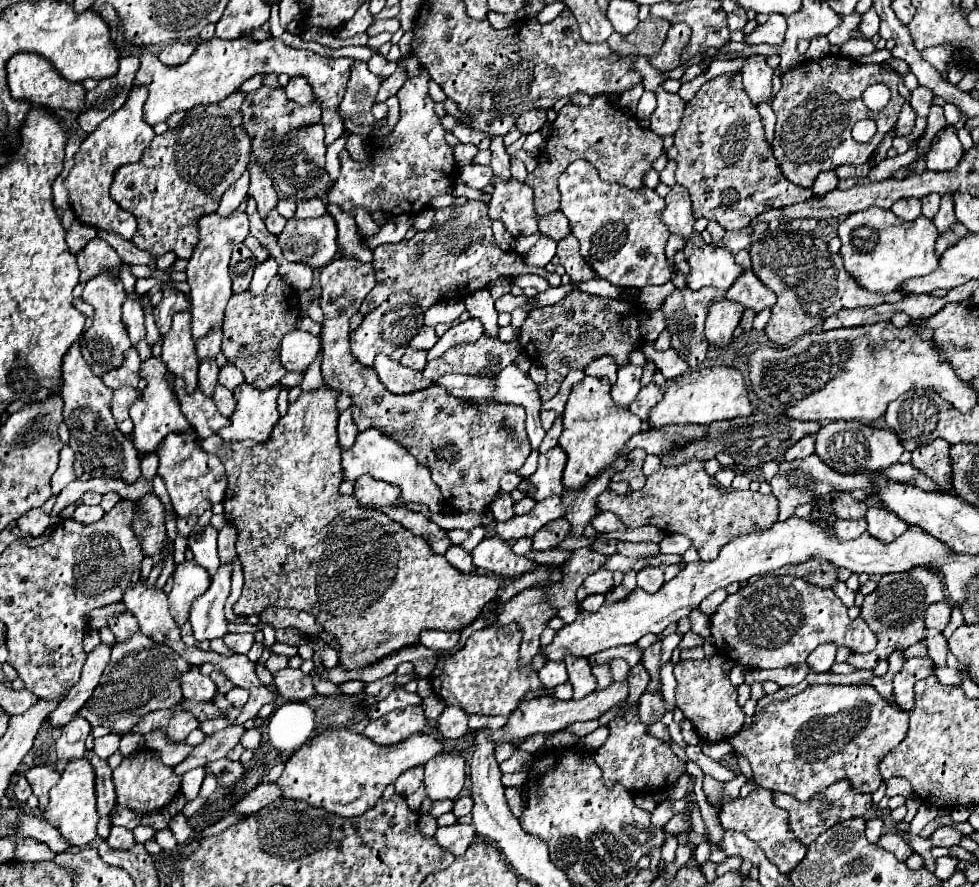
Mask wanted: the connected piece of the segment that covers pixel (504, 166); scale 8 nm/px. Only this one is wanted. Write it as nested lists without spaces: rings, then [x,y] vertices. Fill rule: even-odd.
[[[492,136],[492,170],[496,176],[510,176],[510,154],[506,152],[506,146],[502,142],[502,136]]]

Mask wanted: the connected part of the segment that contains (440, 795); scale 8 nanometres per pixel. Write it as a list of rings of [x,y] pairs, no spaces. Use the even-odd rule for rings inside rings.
[[[442,752],[426,764],[424,784],[428,798],[444,800],[458,798],[464,788],[466,778],[466,758],[460,752]]]

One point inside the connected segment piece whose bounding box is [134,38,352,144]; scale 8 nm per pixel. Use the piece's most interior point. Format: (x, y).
(217, 68)

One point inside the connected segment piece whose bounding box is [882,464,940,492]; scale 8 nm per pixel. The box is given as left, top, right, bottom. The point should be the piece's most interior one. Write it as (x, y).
(907, 473)

